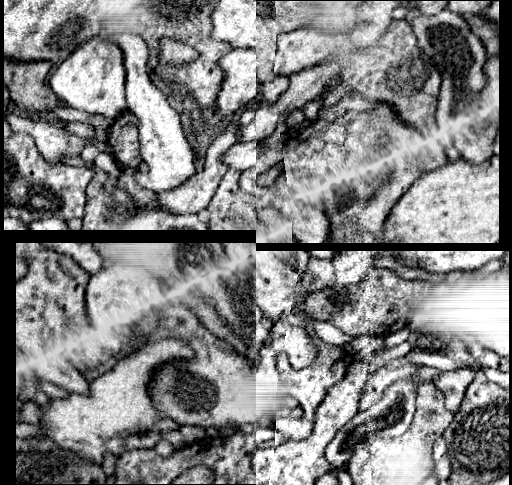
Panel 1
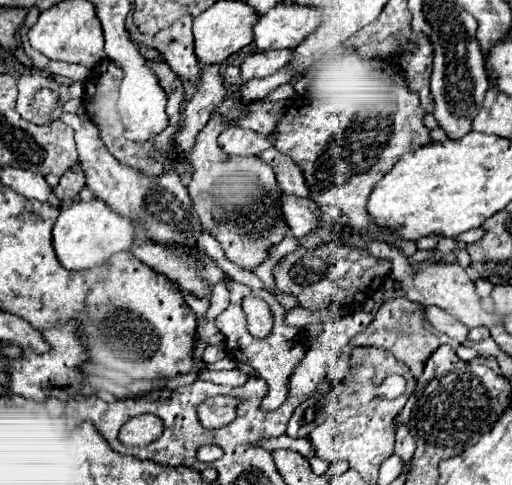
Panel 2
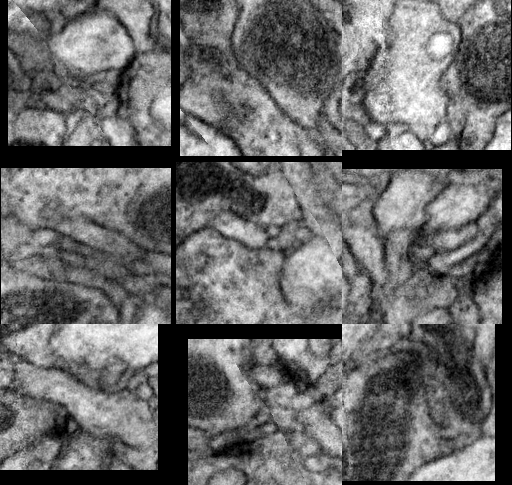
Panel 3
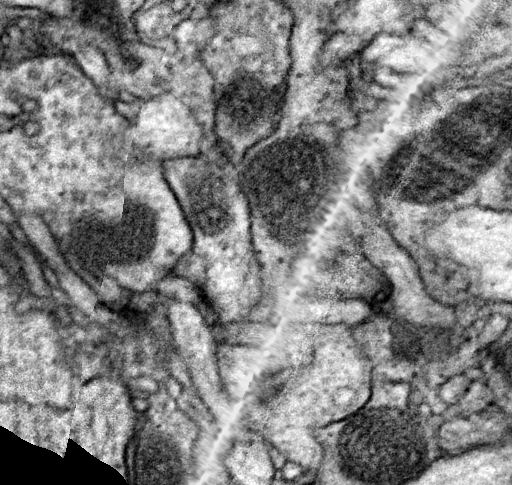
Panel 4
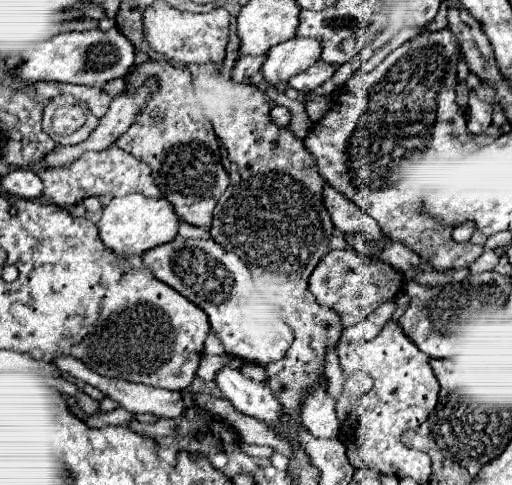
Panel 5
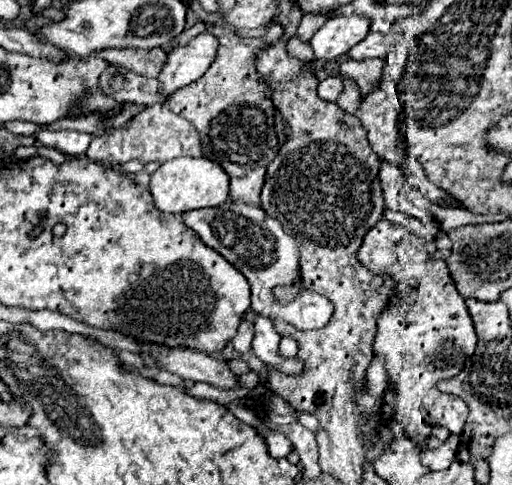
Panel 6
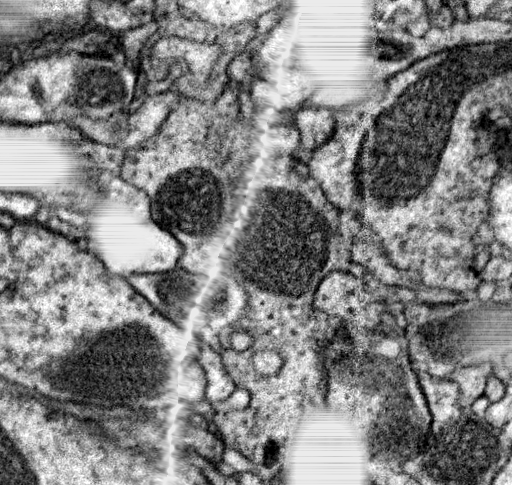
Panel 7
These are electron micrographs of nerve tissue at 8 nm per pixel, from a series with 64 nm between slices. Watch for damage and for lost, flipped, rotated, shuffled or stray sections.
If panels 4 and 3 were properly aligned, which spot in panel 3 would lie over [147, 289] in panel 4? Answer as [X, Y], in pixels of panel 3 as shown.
[245, 419]

